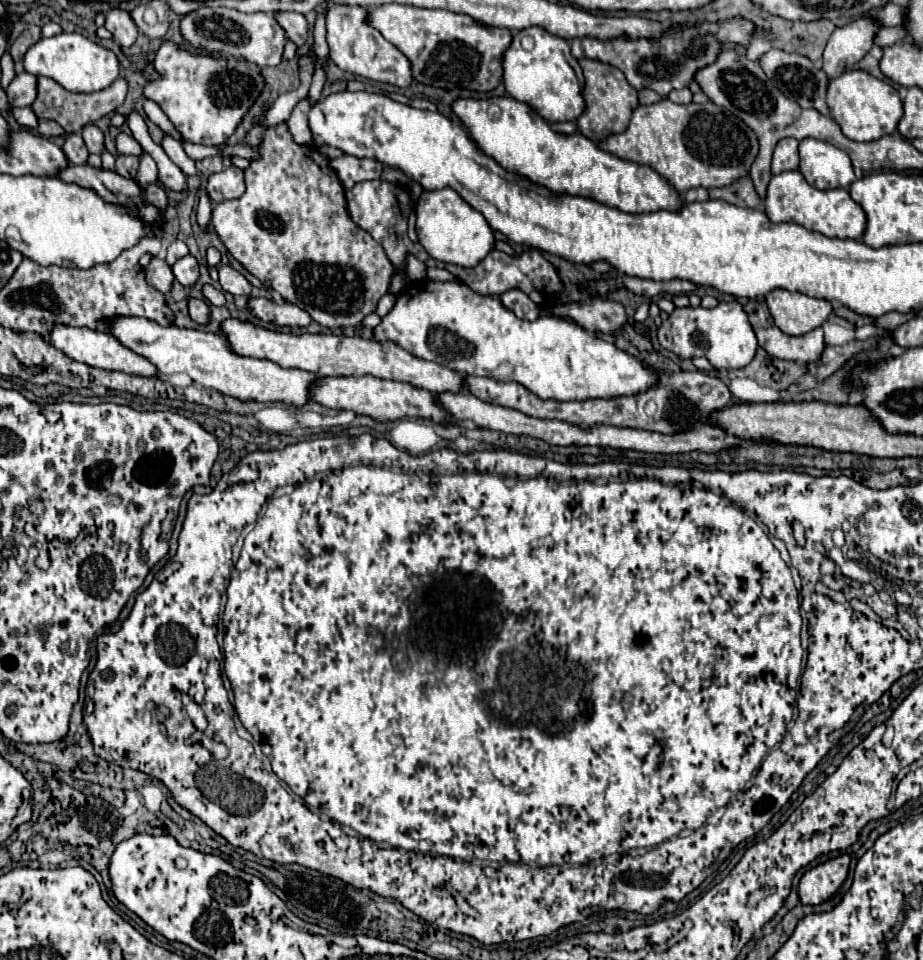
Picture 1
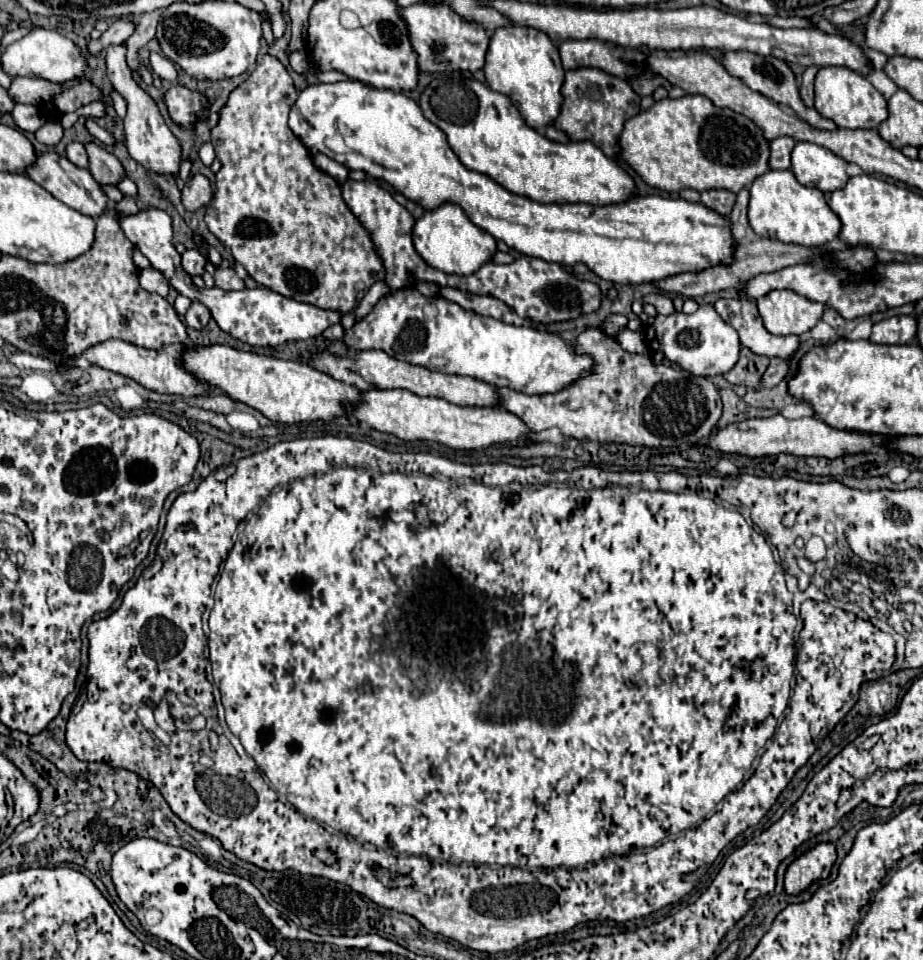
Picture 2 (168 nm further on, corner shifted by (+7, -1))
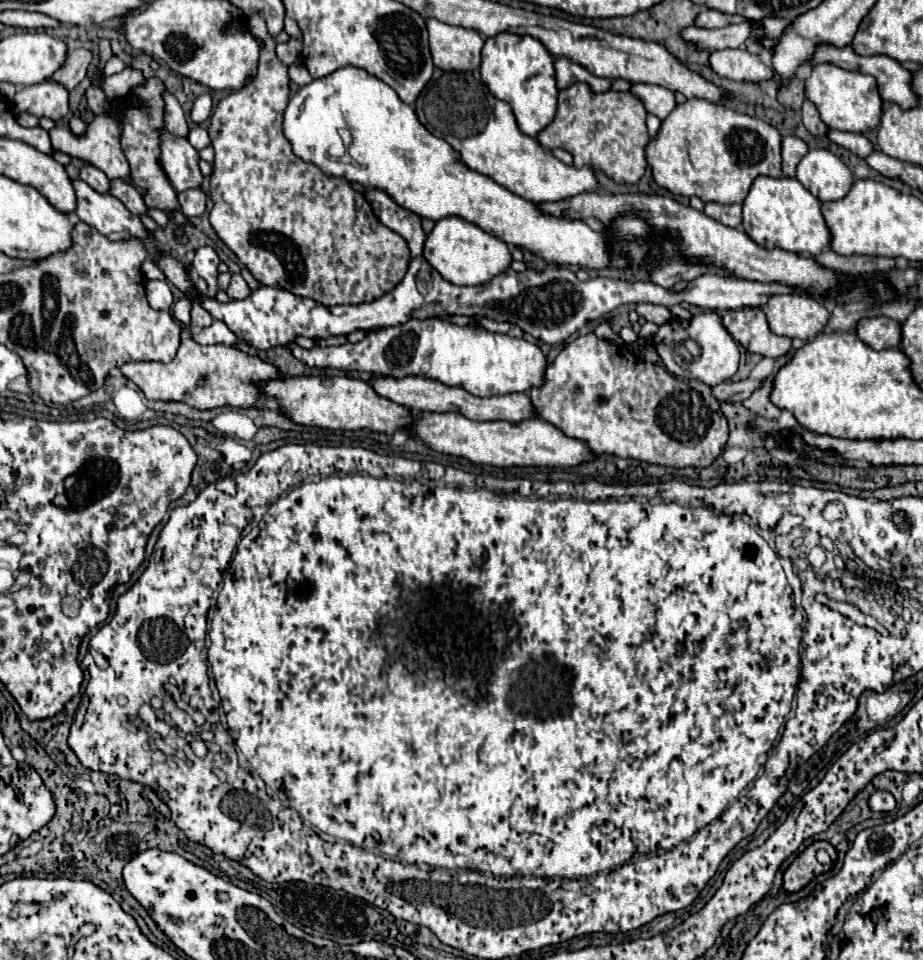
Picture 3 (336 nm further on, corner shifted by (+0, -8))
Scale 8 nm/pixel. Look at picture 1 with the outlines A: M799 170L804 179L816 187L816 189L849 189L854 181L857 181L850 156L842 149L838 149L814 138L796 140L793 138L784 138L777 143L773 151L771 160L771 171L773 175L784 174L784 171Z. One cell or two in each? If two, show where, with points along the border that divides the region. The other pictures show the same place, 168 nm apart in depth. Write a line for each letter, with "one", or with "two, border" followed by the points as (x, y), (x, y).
A: two, border (799, 140), (798, 155), (799, 169)

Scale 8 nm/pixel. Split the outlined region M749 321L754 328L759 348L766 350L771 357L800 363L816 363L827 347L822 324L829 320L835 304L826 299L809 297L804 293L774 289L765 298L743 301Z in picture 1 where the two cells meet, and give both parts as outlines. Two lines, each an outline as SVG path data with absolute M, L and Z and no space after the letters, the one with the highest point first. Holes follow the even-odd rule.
M774 289L765 295L772 319L786 335L800 336L816 330L829 320L835 304L804 293Z
M765 298L745 300L743 305L744 310L748 312L754 333L756 333L759 348L766 350L768 355L785 361L805 364L820 361L827 347L821 326L804 335L786 335L776 327Z

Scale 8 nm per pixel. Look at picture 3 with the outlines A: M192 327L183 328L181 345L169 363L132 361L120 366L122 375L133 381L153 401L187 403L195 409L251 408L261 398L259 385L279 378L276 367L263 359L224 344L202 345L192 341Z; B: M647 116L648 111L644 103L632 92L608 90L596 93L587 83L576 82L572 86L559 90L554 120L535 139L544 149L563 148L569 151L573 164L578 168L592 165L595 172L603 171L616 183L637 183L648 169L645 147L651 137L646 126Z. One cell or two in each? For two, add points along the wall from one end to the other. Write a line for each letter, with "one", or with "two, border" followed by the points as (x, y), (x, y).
A: one
B: one

